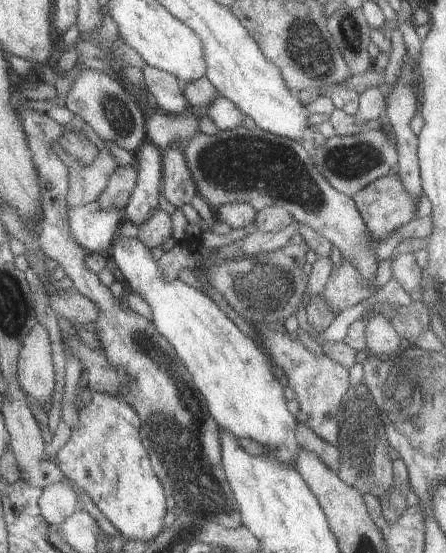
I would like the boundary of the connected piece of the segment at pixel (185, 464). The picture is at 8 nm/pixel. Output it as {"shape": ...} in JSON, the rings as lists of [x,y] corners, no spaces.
{"shape":[[[21,106],[17,110],[21,114],[21,128],[27,136],[27,146],[33,154],[39,186],[39,206],[43,210],[35,244],[47,260],[53,260],[61,266],[65,276],[71,278],[73,288],[97,306],[97,318],[93,322],[95,334],[101,342],[101,350],[109,366],[125,374],[125,384],[119,390],[119,398],[125,400],[141,420],[139,438],[149,454],[151,470],[155,472],[167,498],[171,496],[179,510],[201,514],[203,518],[223,526],[225,530],[239,528],[239,506],[235,504],[233,492],[225,480],[225,472],[219,460],[219,424],[211,418],[205,406],[205,398],[195,388],[191,374],[177,358],[173,346],[153,328],[151,320],[135,314],[133,310],[125,308],[121,300],[111,296],[107,286],[97,280],[97,274],[93,274],[85,266],[87,252],[69,236],[65,200],[69,188],[67,168],[49,148],[49,144],[65,134],[67,128],[47,118],[47,114],[23,110]]]}

